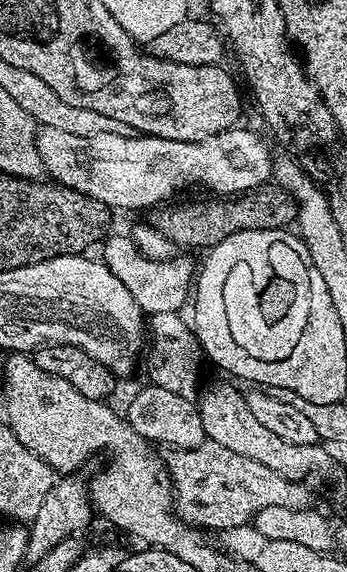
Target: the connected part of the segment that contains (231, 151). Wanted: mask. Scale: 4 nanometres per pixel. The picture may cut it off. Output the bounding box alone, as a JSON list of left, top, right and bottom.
[36,126,274,211]

